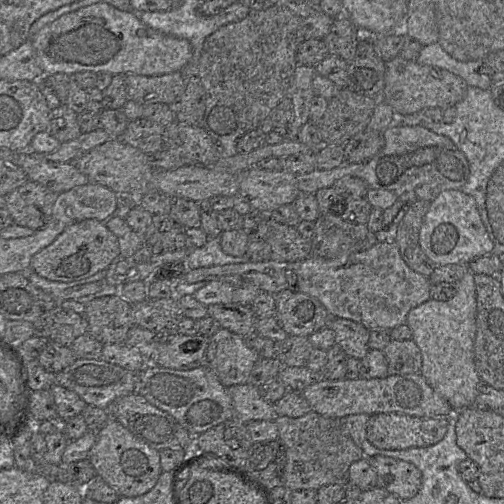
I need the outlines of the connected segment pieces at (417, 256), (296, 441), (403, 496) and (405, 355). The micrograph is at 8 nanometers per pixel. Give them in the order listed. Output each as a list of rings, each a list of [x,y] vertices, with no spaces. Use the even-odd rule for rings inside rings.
[[[413,201],[398,224],[395,242],[400,255],[413,271],[429,277],[436,265],[423,253],[419,244],[419,235],[424,217],[432,201]]]
[[[313,410],[301,417],[276,416],[278,439],[286,451],[284,486],[291,491],[318,490],[326,485],[345,485],[348,482],[350,466],[365,456],[362,448],[347,433],[342,420]]]
[[[388,456],[368,458],[377,475],[377,486],[396,495],[401,501],[413,498],[422,485],[420,470],[413,464]]]
[[[391,340],[382,350],[389,375],[420,373],[422,354],[416,343],[410,340]]]

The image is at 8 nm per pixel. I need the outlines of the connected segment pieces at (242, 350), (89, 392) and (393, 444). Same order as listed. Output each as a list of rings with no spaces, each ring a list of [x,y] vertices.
[[[219,329],[208,338],[207,365],[225,387],[248,383],[259,359],[246,339],[229,330]]]
[[[75,359],[71,365],[56,373],[56,384],[77,393],[87,405],[102,409],[107,409],[116,399],[135,392],[137,379],[138,373],[103,359]]]
[[[404,413],[369,415],[367,441],[379,449],[431,446],[447,433],[448,417],[421,418]]]

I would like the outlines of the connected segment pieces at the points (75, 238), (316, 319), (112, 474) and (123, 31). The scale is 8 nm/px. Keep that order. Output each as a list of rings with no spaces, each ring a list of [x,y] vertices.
[[[83,220],[67,226],[51,244],[37,252],[31,269],[50,281],[75,282],[104,272],[119,257],[118,240],[105,222]]]
[[[283,290],[275,294],[275,318],[288,336],[309,337],[329,326],[330,314],[316,298]]]
[[[109,419],[97,431],[97,440],[89,452],[88,460],[97,476],[123,497],[143,496],[156,485],[162,473],[160,451],[151,448],[115,419]]]
[[[96,3],[63,14],[42,27],[29,40],[32,42],[38,64],[44,74],[64,73],[73,75],[78,72],[91,71],[108,73],[113,76],[158,76],[182,71],[192,57],[192,47],[188,40],[156,31],[138,18],[138,12],[132,9],[121,11],[107,3]]]

